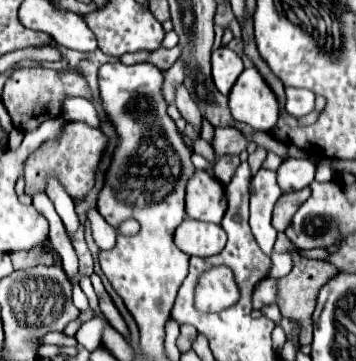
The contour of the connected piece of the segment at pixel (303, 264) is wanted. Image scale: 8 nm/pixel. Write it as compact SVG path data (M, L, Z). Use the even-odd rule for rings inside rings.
M298 253L294 255L294 267L292 271L278 279L278 307L282 311L284 317L296 319L302 325L302 333L300 333L300 345L310 345L312 343L312 313L314 313L314 303L316 303L316 295L320 291L320 287L332 279L338 269L326 261L312 261L312 259L304 259Z

